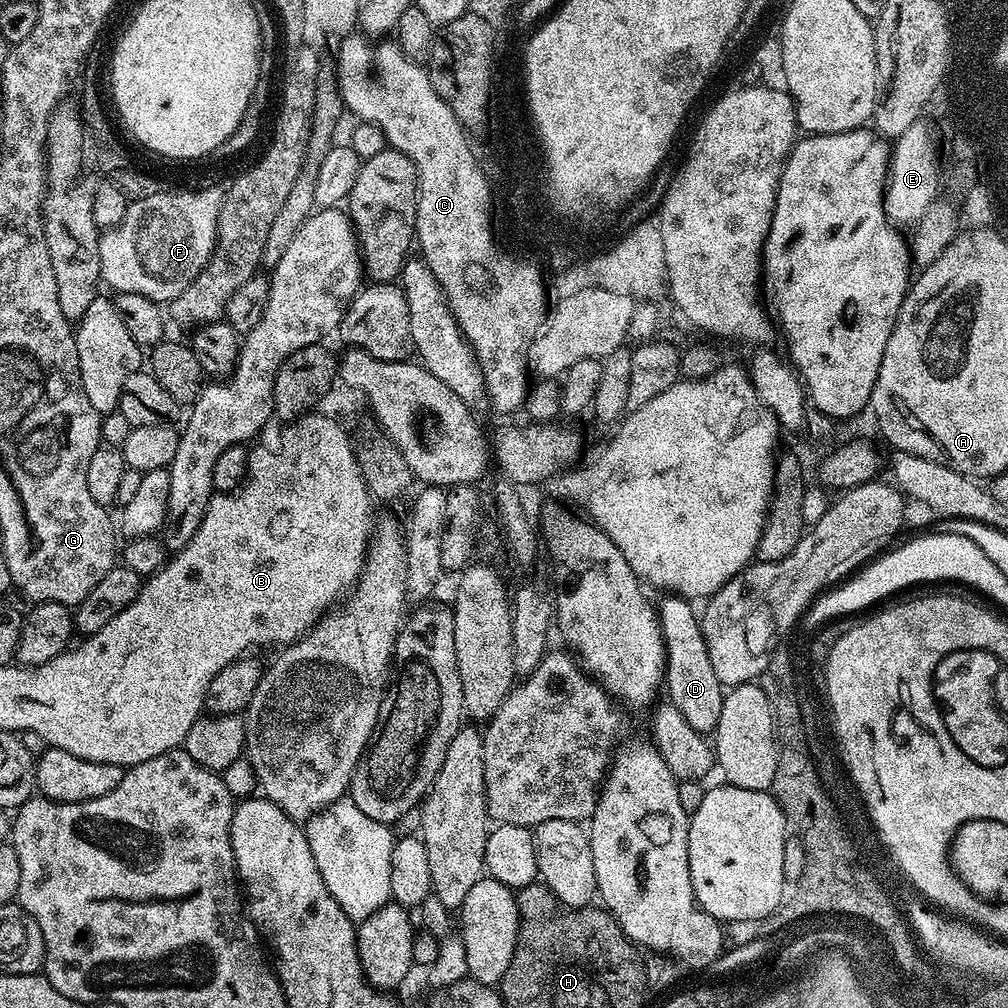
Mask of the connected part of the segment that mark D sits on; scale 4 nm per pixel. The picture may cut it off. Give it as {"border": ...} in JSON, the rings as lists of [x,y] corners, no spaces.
{"border":[[[668,594],[658,604],[660,633],[664,635],[664,651],[666,653],[666,671],[663,683],[668,688],[667,703],[673,704],[678,714],[696,732],[712,734],[716,731],[716,723],[722,714],[722,702],[726,691],[722,678],[714,674],[710,666],[709,654],[706,650],[704,635],[700,629],[698,612],[691,608],[689,601],[679,594]]]}

